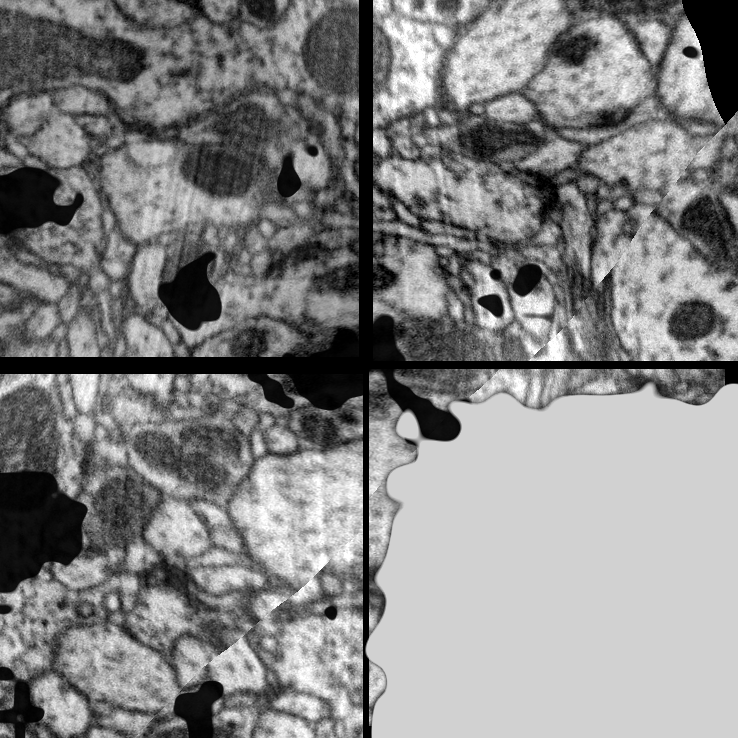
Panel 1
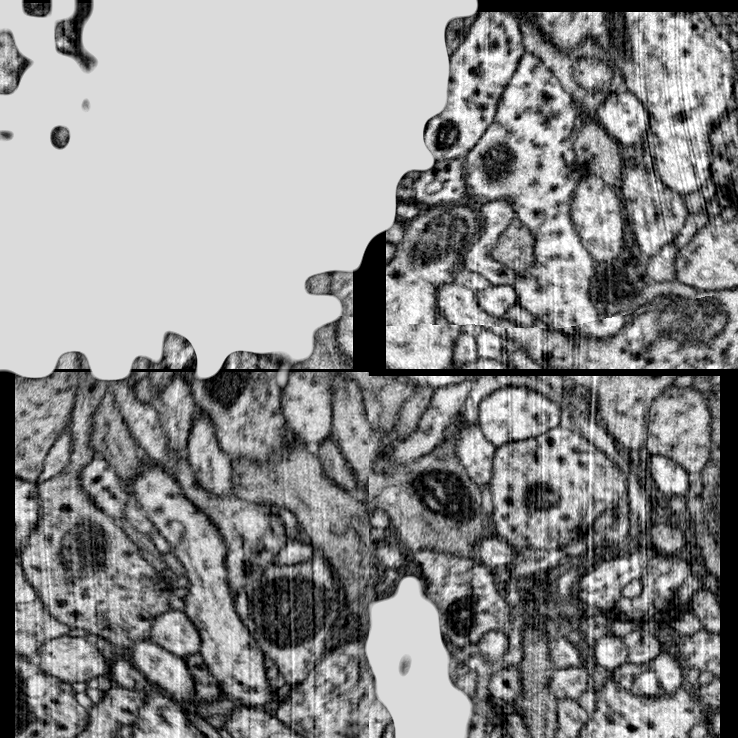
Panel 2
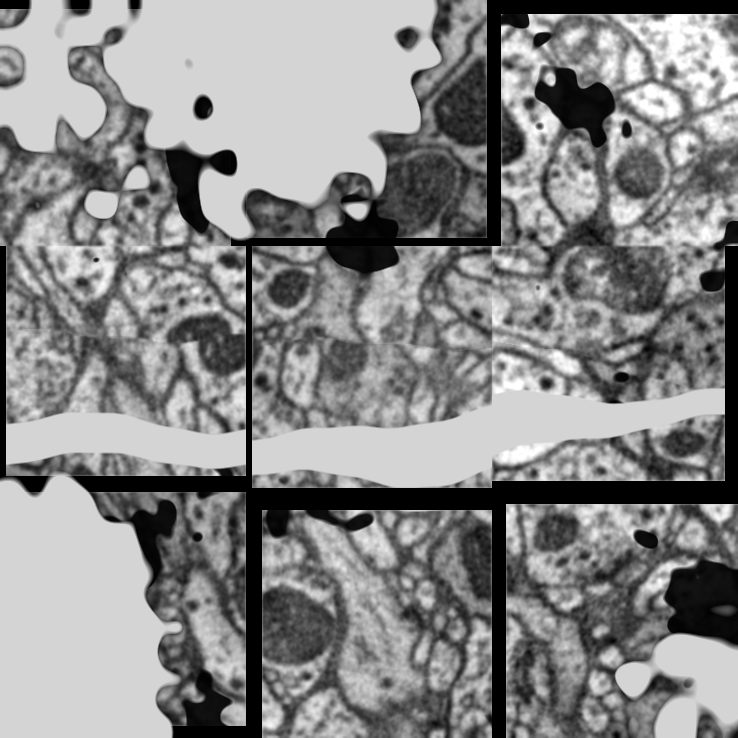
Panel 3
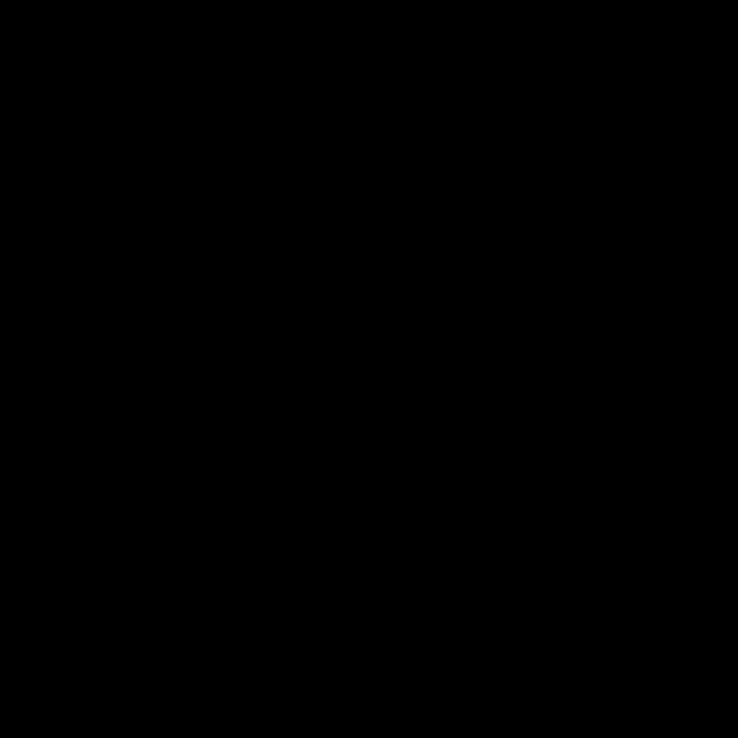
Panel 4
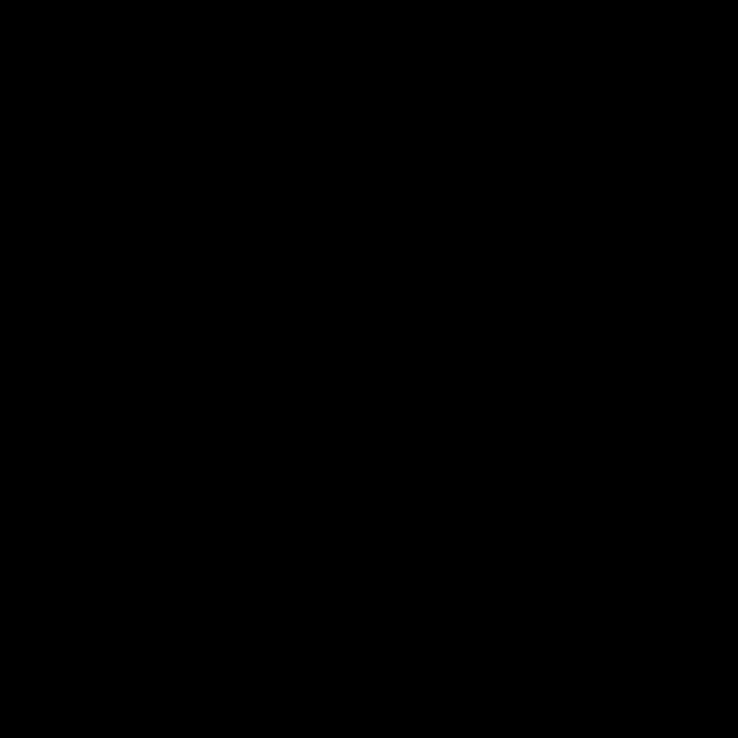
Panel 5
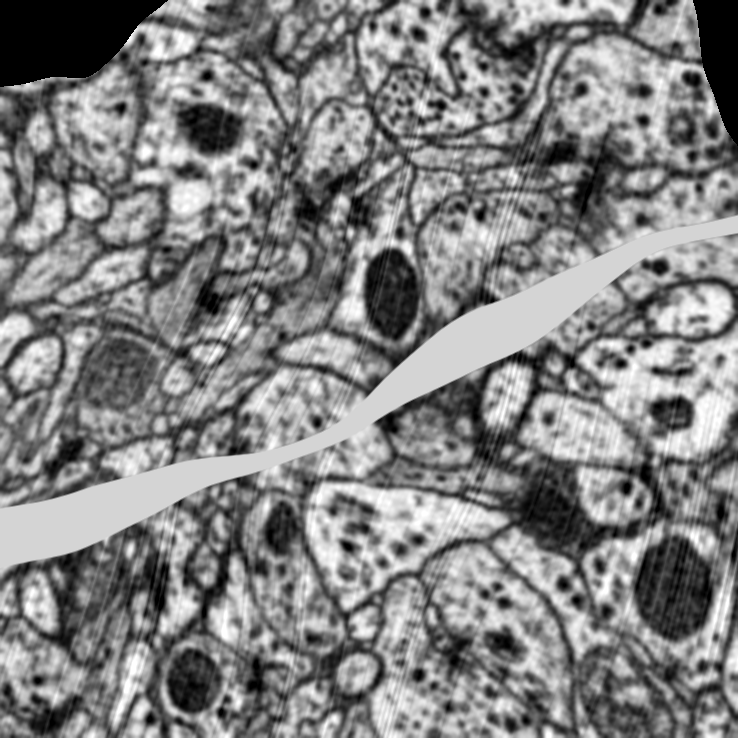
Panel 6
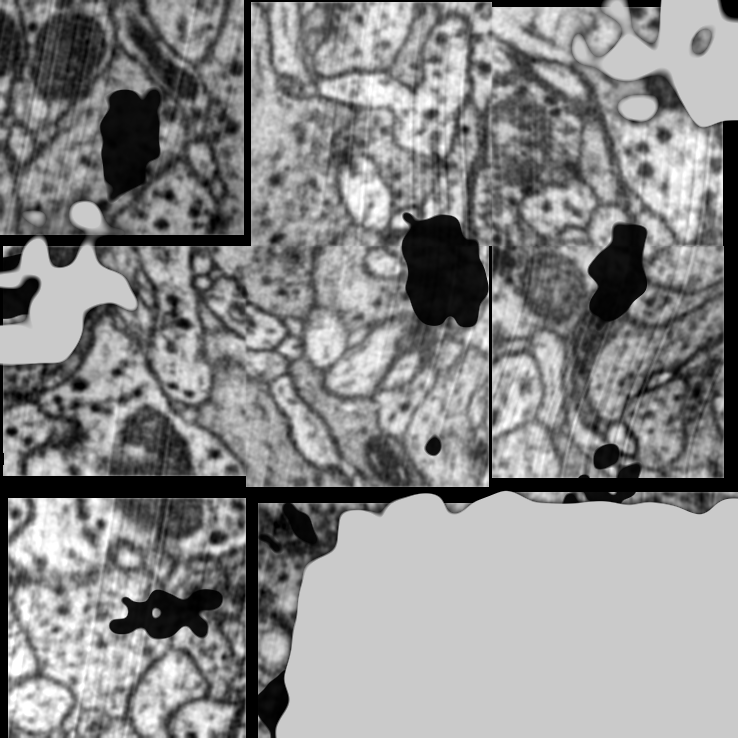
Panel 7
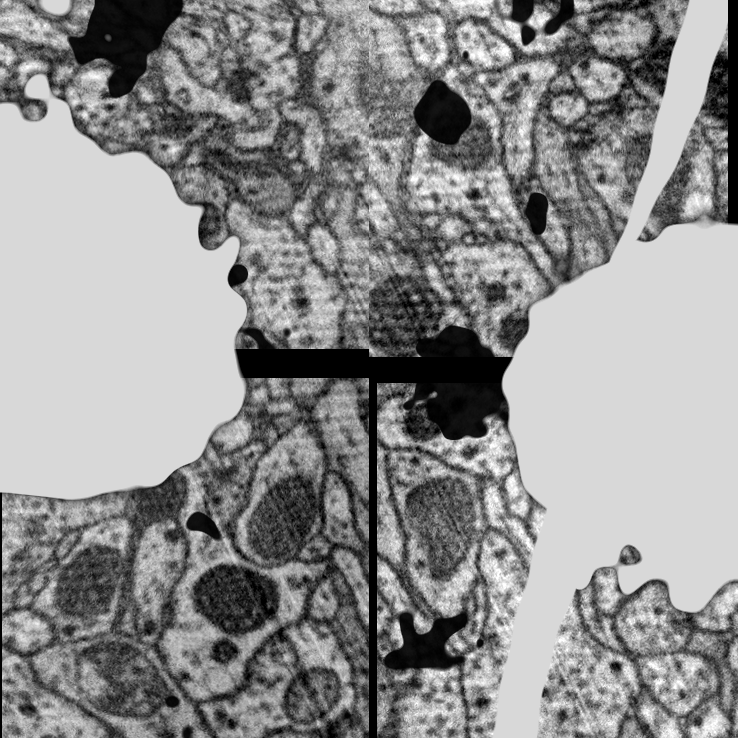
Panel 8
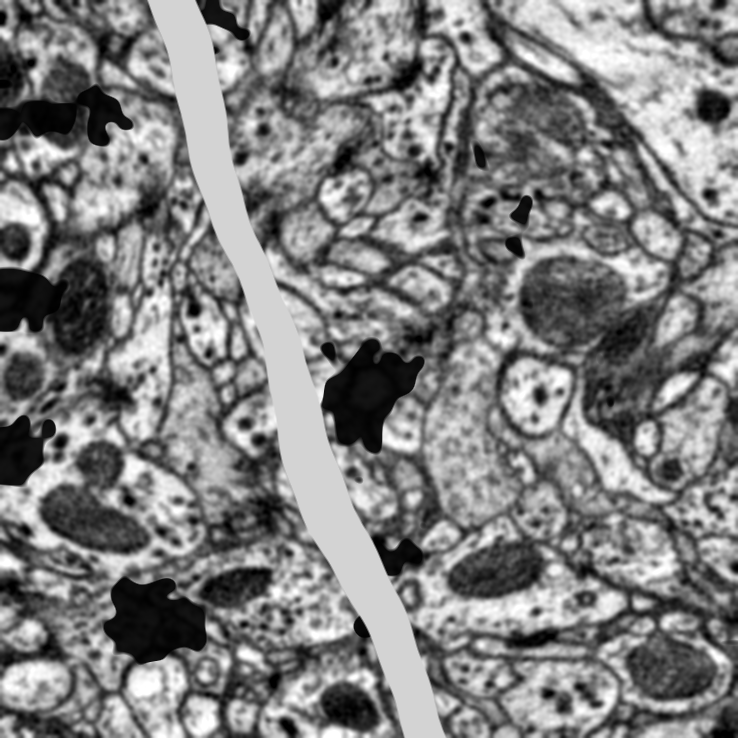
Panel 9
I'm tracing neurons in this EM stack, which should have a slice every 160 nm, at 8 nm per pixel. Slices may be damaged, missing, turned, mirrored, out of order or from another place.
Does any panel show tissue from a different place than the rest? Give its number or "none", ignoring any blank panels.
1

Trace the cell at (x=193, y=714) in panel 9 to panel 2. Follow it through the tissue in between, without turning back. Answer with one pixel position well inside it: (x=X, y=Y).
(x=155, y=664)

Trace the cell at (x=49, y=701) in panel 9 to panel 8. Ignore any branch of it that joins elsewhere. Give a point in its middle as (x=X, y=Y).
(x=621, y=35)

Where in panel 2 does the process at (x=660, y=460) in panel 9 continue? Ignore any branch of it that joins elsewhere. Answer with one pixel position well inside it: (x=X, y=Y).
(x=678, y=427)

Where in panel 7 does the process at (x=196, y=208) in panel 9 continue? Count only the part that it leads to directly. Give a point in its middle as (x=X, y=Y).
(x=139, y=39)

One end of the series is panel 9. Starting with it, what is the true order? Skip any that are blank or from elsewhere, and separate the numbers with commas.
9, 7, 2, 3, 8, 6

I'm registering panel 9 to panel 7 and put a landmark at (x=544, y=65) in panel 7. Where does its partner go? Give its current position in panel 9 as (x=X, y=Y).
(x=569, y=74)

